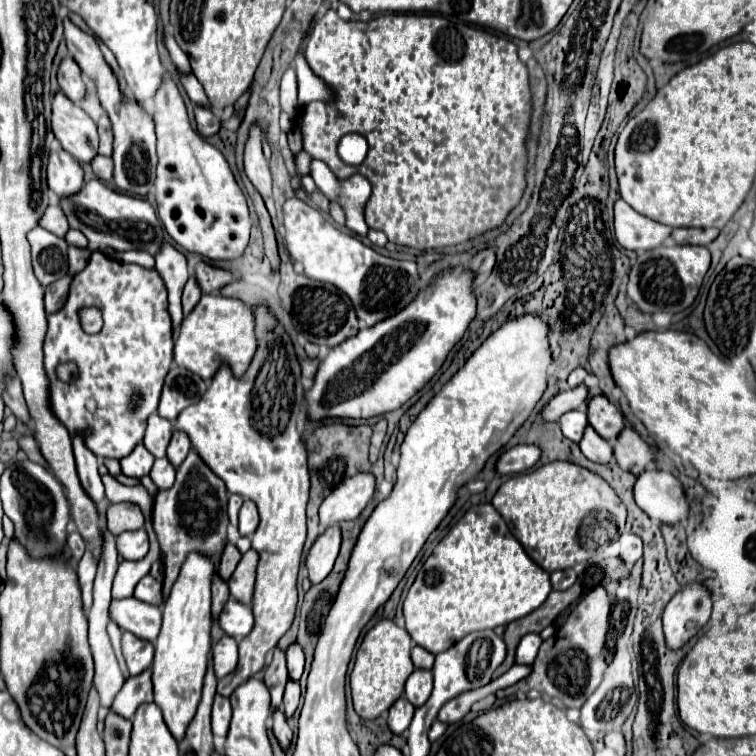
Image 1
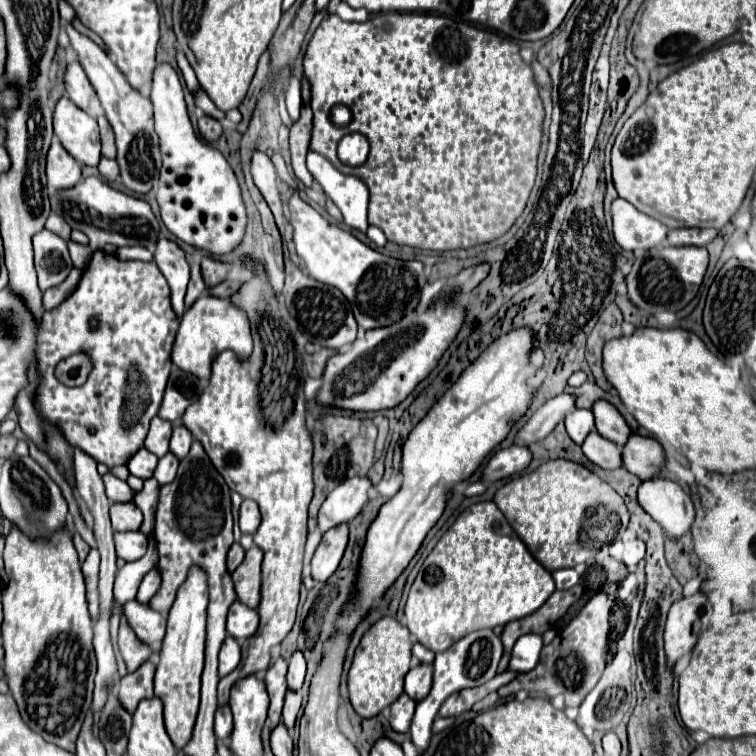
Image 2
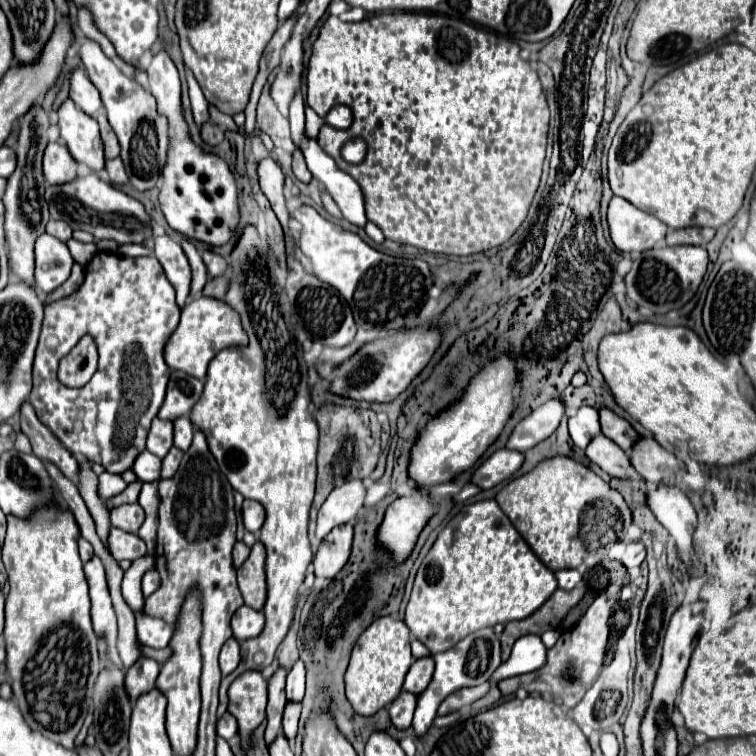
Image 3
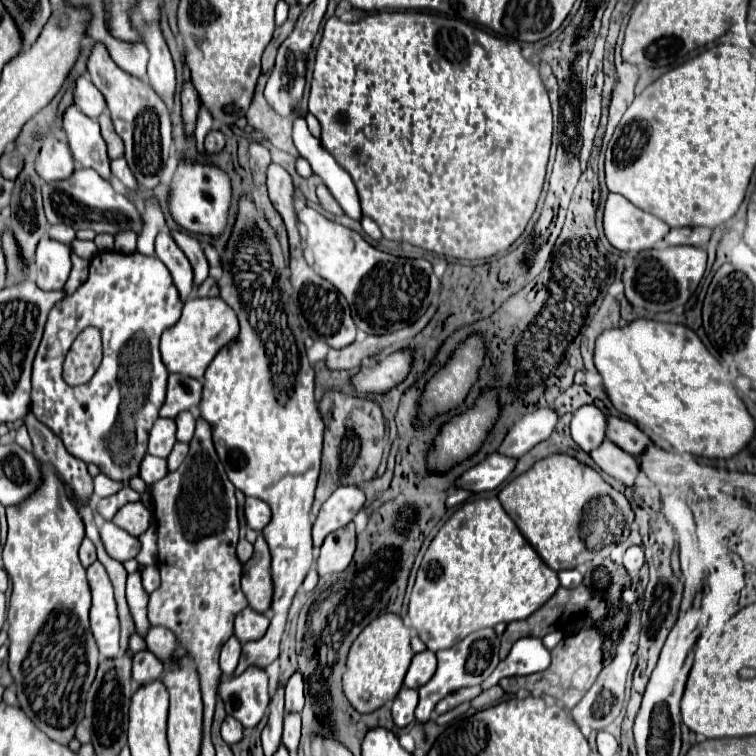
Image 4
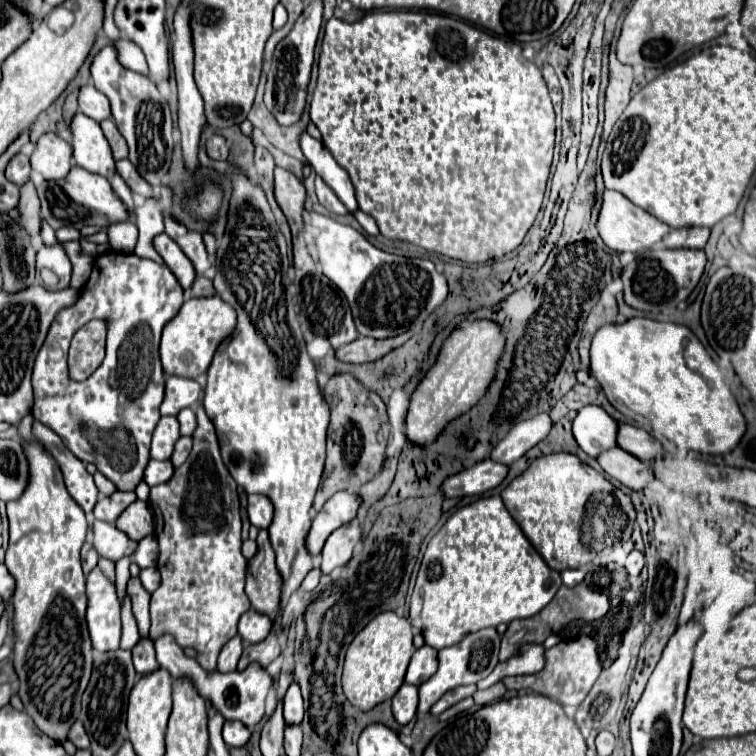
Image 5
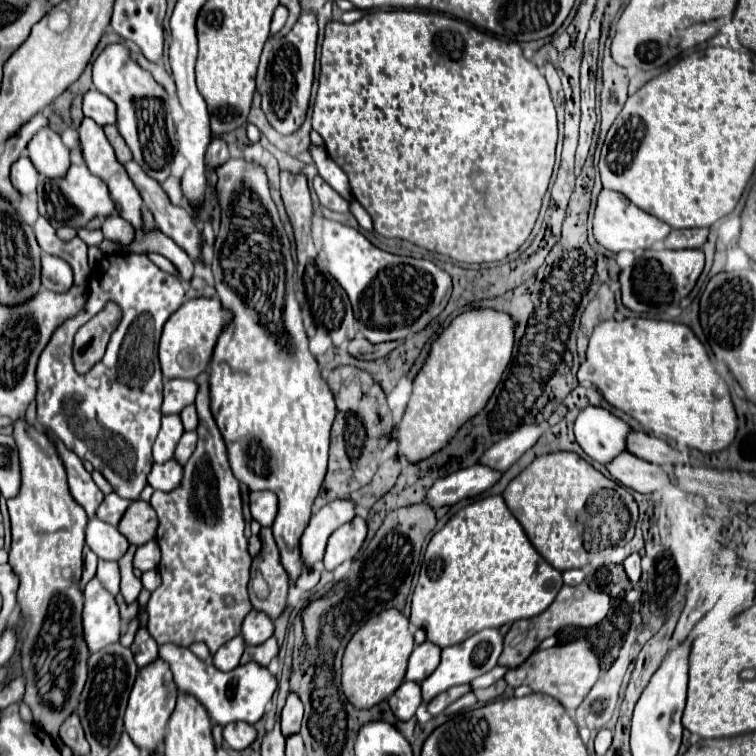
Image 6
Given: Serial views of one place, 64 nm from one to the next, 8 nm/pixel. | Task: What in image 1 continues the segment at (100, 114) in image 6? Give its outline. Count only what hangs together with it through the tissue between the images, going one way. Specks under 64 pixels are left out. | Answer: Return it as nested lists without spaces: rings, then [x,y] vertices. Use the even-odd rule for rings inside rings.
[[[68,56],[62,64],[60,64],[60,70],[58,70],[58,84],[62,88],[62,92],[74,102],[74,104],[80,104],[86,96],[86,84],[84,84],[84,78],[82,78],[82,70],[80,66],[76,64],[76,60],[72,56]]]

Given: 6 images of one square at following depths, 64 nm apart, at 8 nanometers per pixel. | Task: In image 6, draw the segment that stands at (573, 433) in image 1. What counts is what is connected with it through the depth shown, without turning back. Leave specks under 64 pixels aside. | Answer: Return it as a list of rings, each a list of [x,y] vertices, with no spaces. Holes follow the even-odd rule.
[[[584,408],[576,422],[574,434],[582,450],[600,464],[610,464],[616,456],[626,452],[626,438],[632,428],[604,408]]]

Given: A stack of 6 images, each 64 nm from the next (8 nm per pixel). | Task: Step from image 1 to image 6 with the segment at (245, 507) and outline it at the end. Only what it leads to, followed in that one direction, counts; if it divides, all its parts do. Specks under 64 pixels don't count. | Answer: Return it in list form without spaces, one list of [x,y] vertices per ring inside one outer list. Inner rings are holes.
[[[252,492],[250,494],[250,512],[254,520],[258,520],[262,526],[272,526],[272,520],[276,518],[278,510],[278,498],[274,492]]]

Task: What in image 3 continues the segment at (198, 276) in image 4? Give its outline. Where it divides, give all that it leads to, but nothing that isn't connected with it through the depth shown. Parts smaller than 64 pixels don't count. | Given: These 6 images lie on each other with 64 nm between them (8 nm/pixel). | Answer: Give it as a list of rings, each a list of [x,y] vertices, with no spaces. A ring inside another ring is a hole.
[[[180,238],[180,246],[182,246],[182,250],[188,256],[190,266],[192,266],[192,290],[190,290],[190,298],[194,298],[194,296],[198,296],[202,292],[202,288],[204,288],[204,284],[208,280],[208,272],[206,272],[202,256],[198,254],[196,246],[188,238]]]

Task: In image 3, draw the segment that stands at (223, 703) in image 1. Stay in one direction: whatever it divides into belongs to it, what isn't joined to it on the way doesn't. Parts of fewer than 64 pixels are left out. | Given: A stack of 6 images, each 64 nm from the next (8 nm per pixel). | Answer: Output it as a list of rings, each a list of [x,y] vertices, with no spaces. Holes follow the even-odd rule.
[[[226,712],[226,714],[218,720],[216,732],[218,732],[218,736],[222,736],[224,740],[230,740],[230,738],[234,738],[234,736],[238,734],[238,724],[236,724],[236,720]]]

